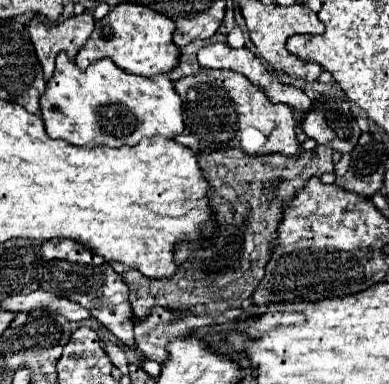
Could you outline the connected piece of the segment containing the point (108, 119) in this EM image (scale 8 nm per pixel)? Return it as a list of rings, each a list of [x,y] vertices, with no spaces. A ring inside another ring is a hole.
[[[67,54],[57,56],[55,74],[47,82],[47,88],[41,96],[41,118],[45,122],[45,130],[51,138],[61,138],[75,146],[133,146],[141,138],[147,136],[167,136],[175,138],[179,132],[183,132],[183,108],[181,98],[173,88],[173,82],[169,78],[155,76],[155,78],[143,78],[137,74],[127,74],[125,70],[119,70],[109,58],[103,58],[99,62],[93,62],[87,66],[87,70],[79,70],[73,60],[67,58]]]

